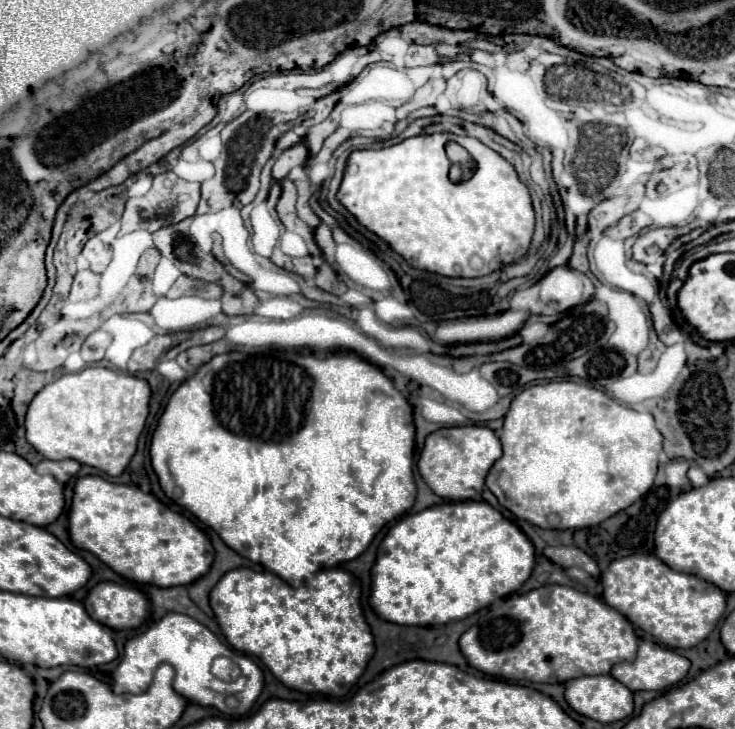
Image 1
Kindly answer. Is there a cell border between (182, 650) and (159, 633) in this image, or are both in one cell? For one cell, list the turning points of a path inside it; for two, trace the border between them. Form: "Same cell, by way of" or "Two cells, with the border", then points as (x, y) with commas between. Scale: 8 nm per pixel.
Same cell, by way of (171, 639)

